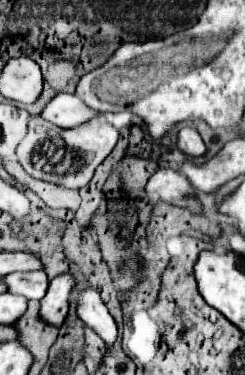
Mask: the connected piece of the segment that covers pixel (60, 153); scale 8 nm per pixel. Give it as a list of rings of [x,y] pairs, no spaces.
[[[96,115],[84,125],[64,129],[56,127],[50,121],[34,117],[30,121],[30,133],[18,145],[18,159],[28,175],[34,179],[50,181],[68,189],[82,189],[94,175],[94,169],[110,155],[114,145],[120,139],[120,131],[112,127],[104,115]]]

